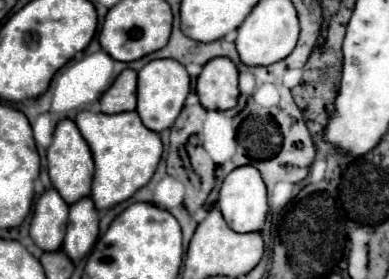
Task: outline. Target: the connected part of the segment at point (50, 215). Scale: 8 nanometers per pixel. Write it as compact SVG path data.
M55 188L45 190L35 204L31 220L31 238L43 250L59 250L65 238L69 205L63 202Z

